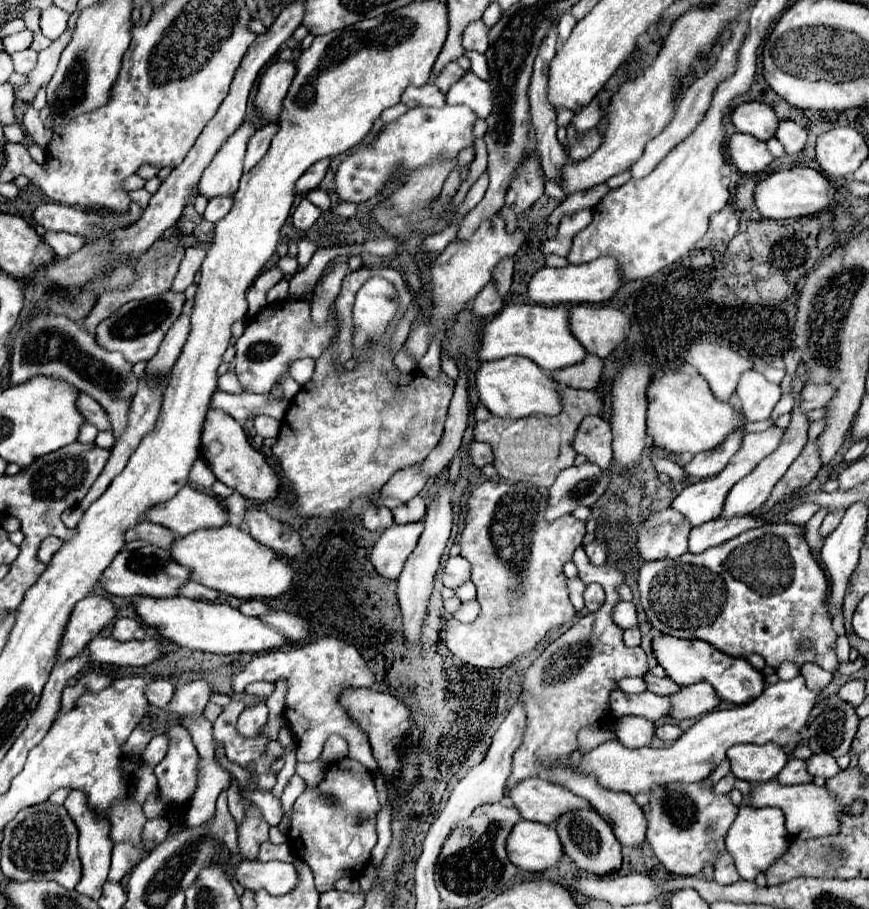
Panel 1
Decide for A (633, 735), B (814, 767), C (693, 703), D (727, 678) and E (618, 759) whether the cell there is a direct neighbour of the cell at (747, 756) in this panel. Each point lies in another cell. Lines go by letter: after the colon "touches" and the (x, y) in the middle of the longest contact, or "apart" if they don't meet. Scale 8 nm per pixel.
A: apart
B: apart
C: apart
D: apart
E: touches (758, 744)

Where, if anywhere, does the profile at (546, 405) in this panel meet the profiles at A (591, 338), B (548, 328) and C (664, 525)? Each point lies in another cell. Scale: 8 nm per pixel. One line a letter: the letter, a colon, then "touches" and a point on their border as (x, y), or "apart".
A: apart
B: touches (522, 356)
C: apart

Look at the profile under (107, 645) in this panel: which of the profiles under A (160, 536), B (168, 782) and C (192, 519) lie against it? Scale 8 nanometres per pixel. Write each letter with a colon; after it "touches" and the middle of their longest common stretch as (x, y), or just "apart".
A: apart
B: apart
C: apart

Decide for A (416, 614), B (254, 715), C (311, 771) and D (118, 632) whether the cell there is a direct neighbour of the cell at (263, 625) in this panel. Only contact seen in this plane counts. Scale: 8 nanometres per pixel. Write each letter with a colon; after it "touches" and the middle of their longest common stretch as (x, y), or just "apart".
A: apart
B: apart
C: apart
D: touches (141, 622)

